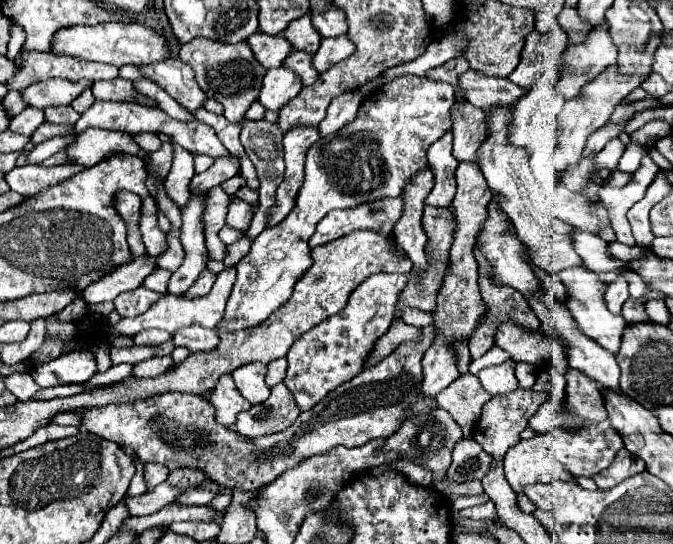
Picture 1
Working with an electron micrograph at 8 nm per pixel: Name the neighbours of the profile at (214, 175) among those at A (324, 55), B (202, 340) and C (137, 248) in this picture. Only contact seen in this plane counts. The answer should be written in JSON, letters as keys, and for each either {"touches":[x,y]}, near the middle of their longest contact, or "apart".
{"A":"apart","B":"apart","C":"apart"}

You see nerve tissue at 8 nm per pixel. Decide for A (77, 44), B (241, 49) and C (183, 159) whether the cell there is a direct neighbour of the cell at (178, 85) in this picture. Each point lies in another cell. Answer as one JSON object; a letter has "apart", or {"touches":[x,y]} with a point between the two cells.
{"A":{"touches":[155,61]},"B":{"touches":[194,76]},"C":"apart"}

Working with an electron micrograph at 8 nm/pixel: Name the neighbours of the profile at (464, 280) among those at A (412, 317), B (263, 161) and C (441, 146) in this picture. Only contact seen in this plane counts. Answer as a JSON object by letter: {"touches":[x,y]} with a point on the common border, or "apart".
{"A":{"touches":[431,318]},"B":"apart","C":{"touches":[456,185]}}

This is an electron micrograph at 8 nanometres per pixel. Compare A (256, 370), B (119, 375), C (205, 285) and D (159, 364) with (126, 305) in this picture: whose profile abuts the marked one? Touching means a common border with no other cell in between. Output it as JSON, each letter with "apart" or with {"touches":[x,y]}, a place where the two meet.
{"A":"apart","B":"apart","C":"apart","D":"apart"}

